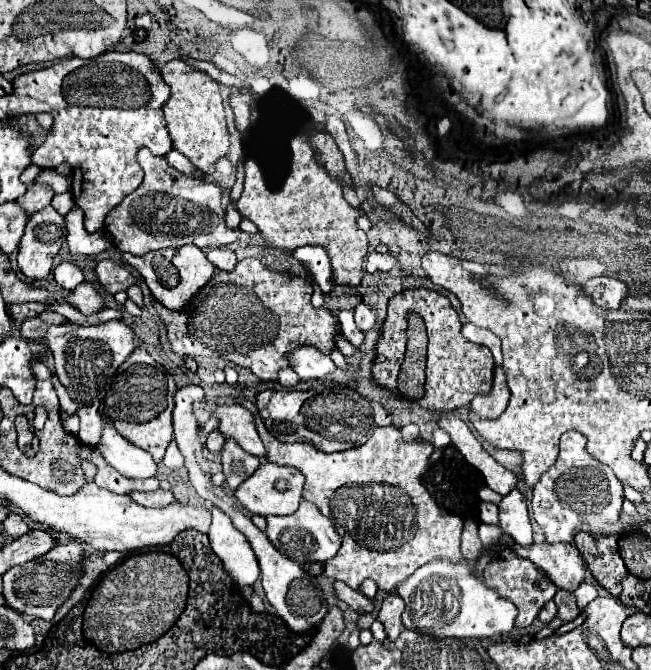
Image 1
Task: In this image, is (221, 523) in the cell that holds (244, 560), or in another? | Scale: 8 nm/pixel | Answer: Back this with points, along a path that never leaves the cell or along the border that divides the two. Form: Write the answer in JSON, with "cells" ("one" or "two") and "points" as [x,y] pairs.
{"cells":"one","points":[[236,542]]}

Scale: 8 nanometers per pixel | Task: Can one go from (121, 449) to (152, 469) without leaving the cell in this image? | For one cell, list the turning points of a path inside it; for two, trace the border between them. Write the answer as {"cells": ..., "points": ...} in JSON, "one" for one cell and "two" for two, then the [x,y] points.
{"cells":"one","points":[[137,456]]}

